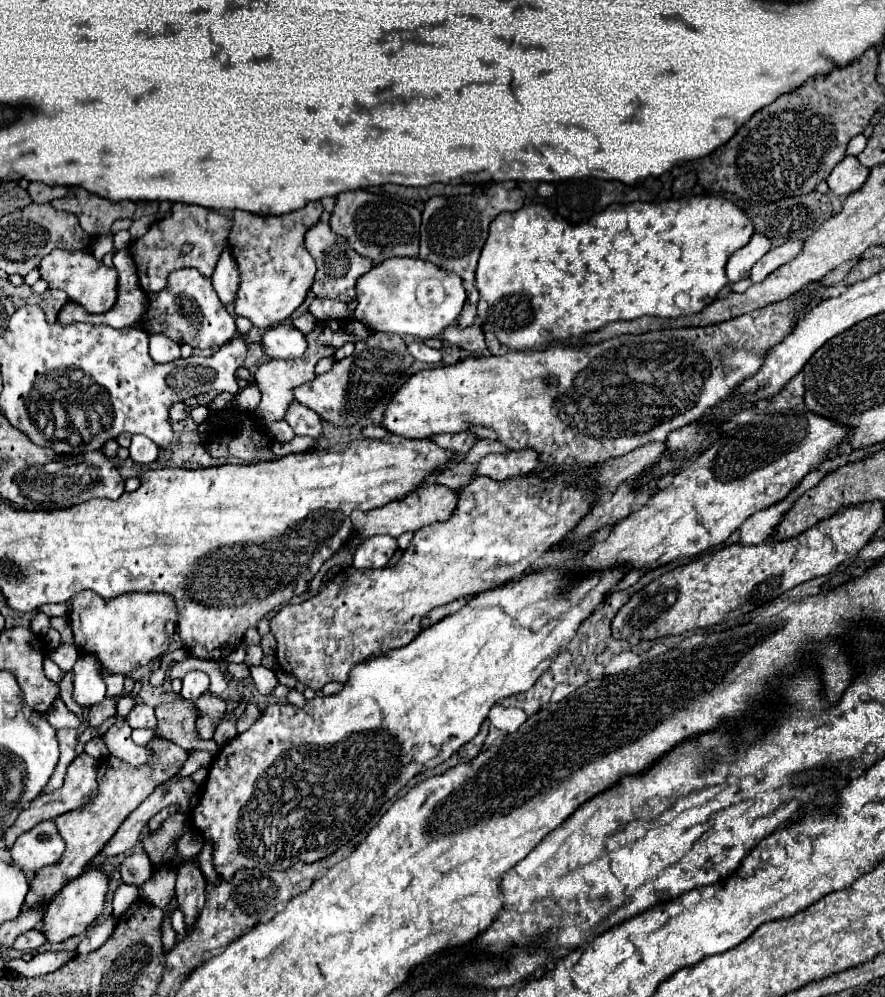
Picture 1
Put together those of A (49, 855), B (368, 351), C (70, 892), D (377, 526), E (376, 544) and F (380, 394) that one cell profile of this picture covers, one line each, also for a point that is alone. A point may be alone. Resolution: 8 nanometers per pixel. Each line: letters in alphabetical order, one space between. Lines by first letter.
A
B F
C
D
E

